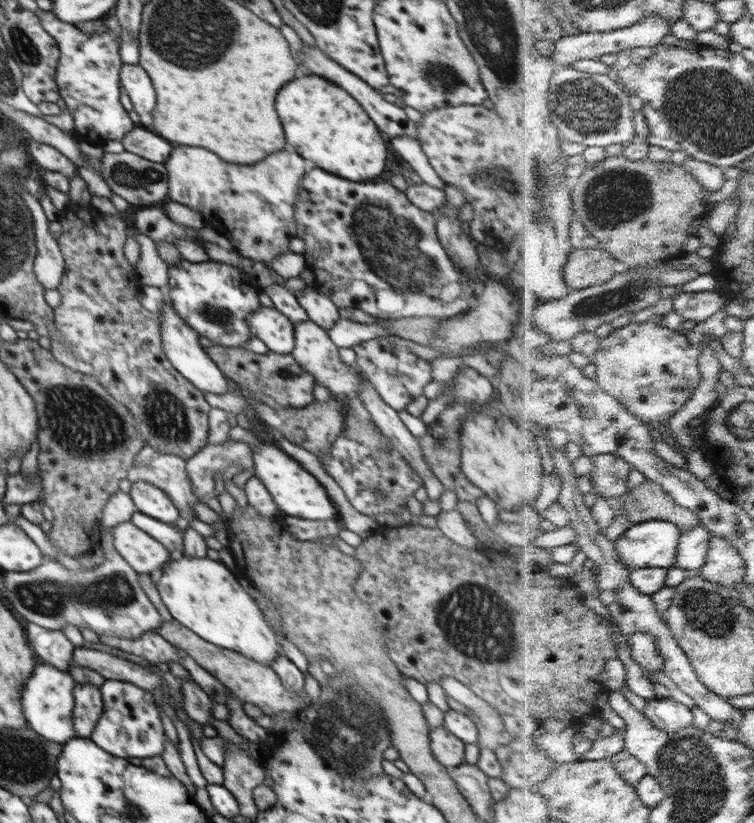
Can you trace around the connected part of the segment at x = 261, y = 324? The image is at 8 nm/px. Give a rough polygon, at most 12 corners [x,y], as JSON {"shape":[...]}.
{"shape":[[261,305],[246,319],[271,352],[291,354],[292,319]]}

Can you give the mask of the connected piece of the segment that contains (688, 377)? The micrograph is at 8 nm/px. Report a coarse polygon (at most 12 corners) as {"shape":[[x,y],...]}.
{"shape":[[657,319],[618,328],[596,379],[651,426],[701,382],[702,346]]}

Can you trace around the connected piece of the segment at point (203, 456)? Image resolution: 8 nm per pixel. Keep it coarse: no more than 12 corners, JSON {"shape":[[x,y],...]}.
{"shape":[[207,444],[185,467],[199,502],[213,497],[217,472],[254,466],[253,444]]}

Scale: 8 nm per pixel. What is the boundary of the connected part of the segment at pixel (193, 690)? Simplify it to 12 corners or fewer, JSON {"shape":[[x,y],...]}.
{"shape":[[181,680],[184,709],[210,725],[212,699],[195,681]]}

